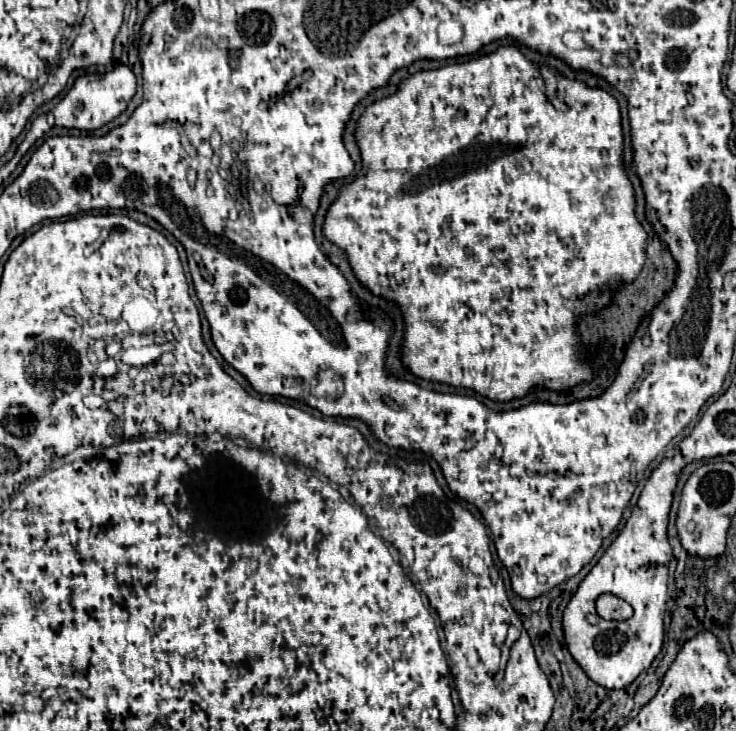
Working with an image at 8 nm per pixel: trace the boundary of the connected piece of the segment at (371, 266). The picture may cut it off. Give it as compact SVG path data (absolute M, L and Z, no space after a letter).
M507 44L463 64L447 64L443 68L411 74L401 80L395 94L373 102L359 118L353 136L361 150L363 176L357 176L351 184L339 190L335 202L327 210L323 234L329 242L345 250L351 270L361 286L379 298L395 300L401 308L405 320L401 362L417 378L455 388L469 388L493 402L511 402L527 396L535 388L563 392L589 382L597 378L599 370L611 358L613 346L607 340L589 350L581 344L581 336L575 330L577 320L583 314L597 314L601 308L607 308L613 300L611 290L633 282L641 274L647 260L647 232L635 216L635 188L621 160L623 130L619 102L607 90L591 88L579 80L575 80L575 84L563 82L563 90L563 104L553 104L545 94L545 80L539 68L529 62L517 46Z

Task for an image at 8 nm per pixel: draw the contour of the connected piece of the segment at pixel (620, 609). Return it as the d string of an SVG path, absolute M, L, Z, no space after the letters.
M601 594L595 600L595 608L603 620L627 620L633 614L633 608L615 594Z

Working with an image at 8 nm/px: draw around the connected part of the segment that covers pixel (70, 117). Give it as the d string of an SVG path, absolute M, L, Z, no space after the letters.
M117 66L111 72L103 74L85 74L75 80L73 88L63 96L63 100L53 108L55 126L59 128L75 128L75 130L97 130L125 112L127 104L135 96L137 78L127 66Z

